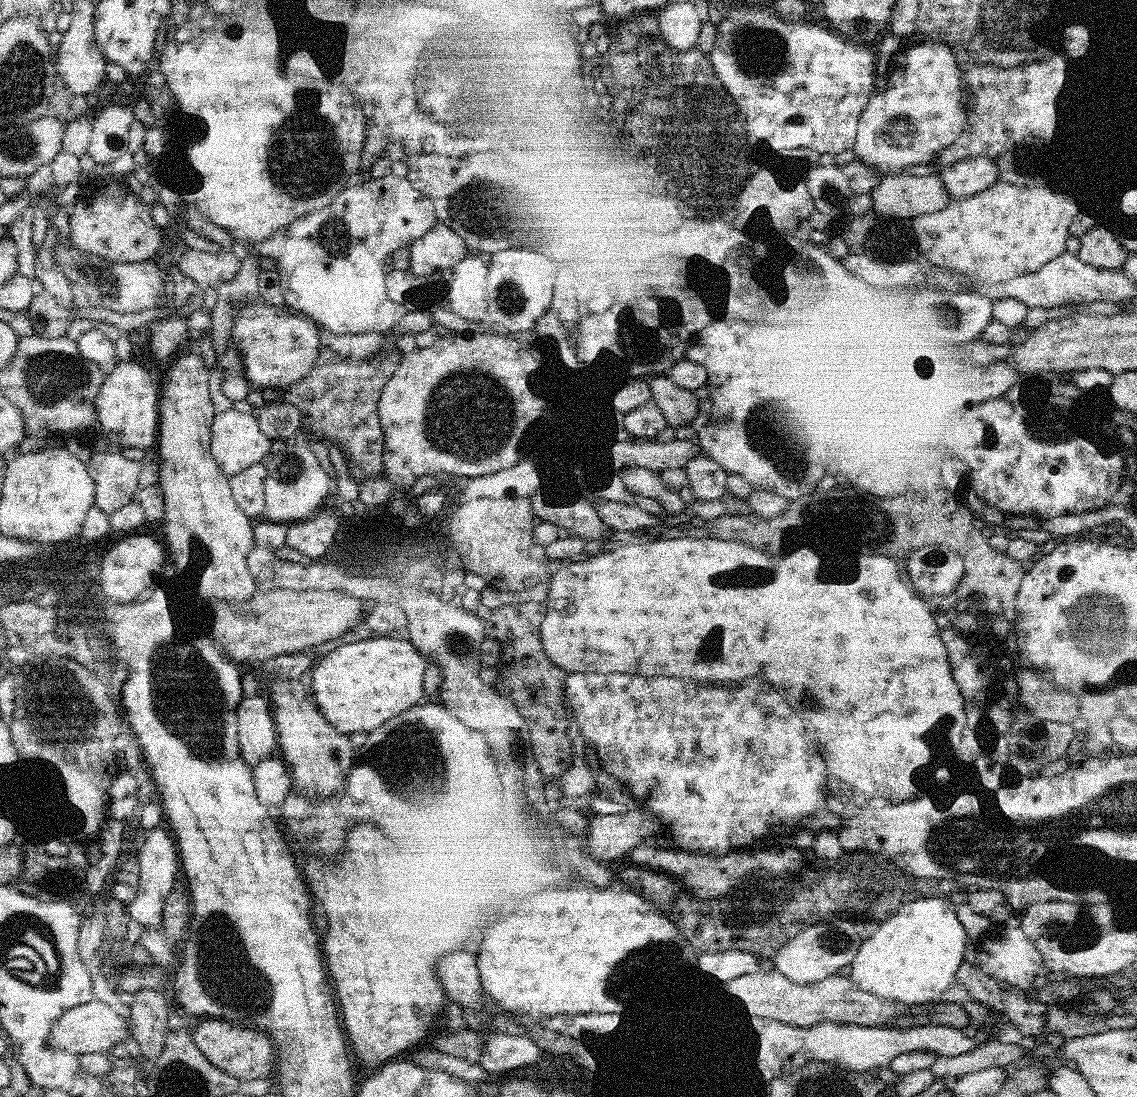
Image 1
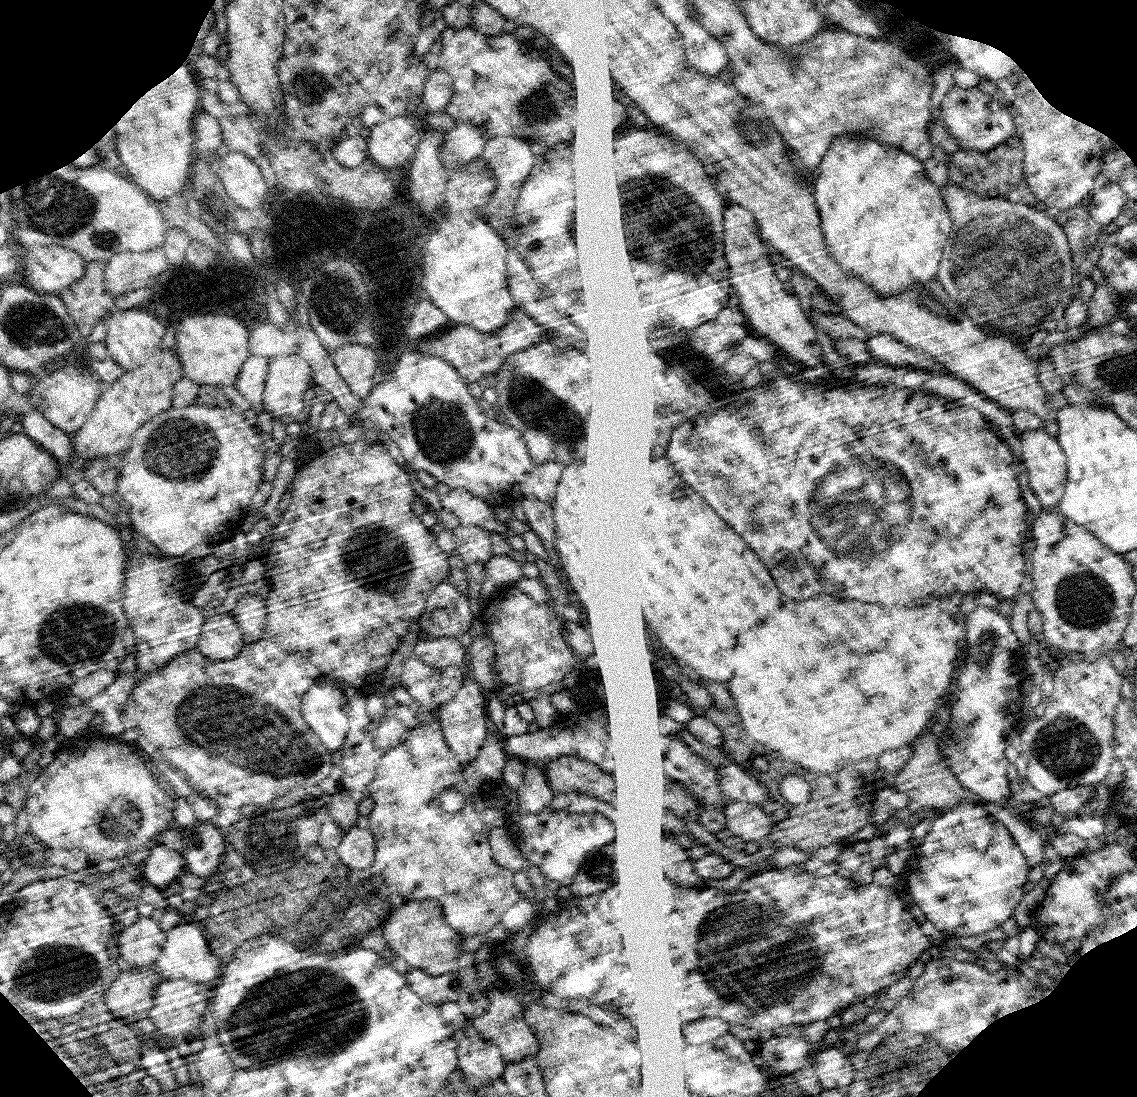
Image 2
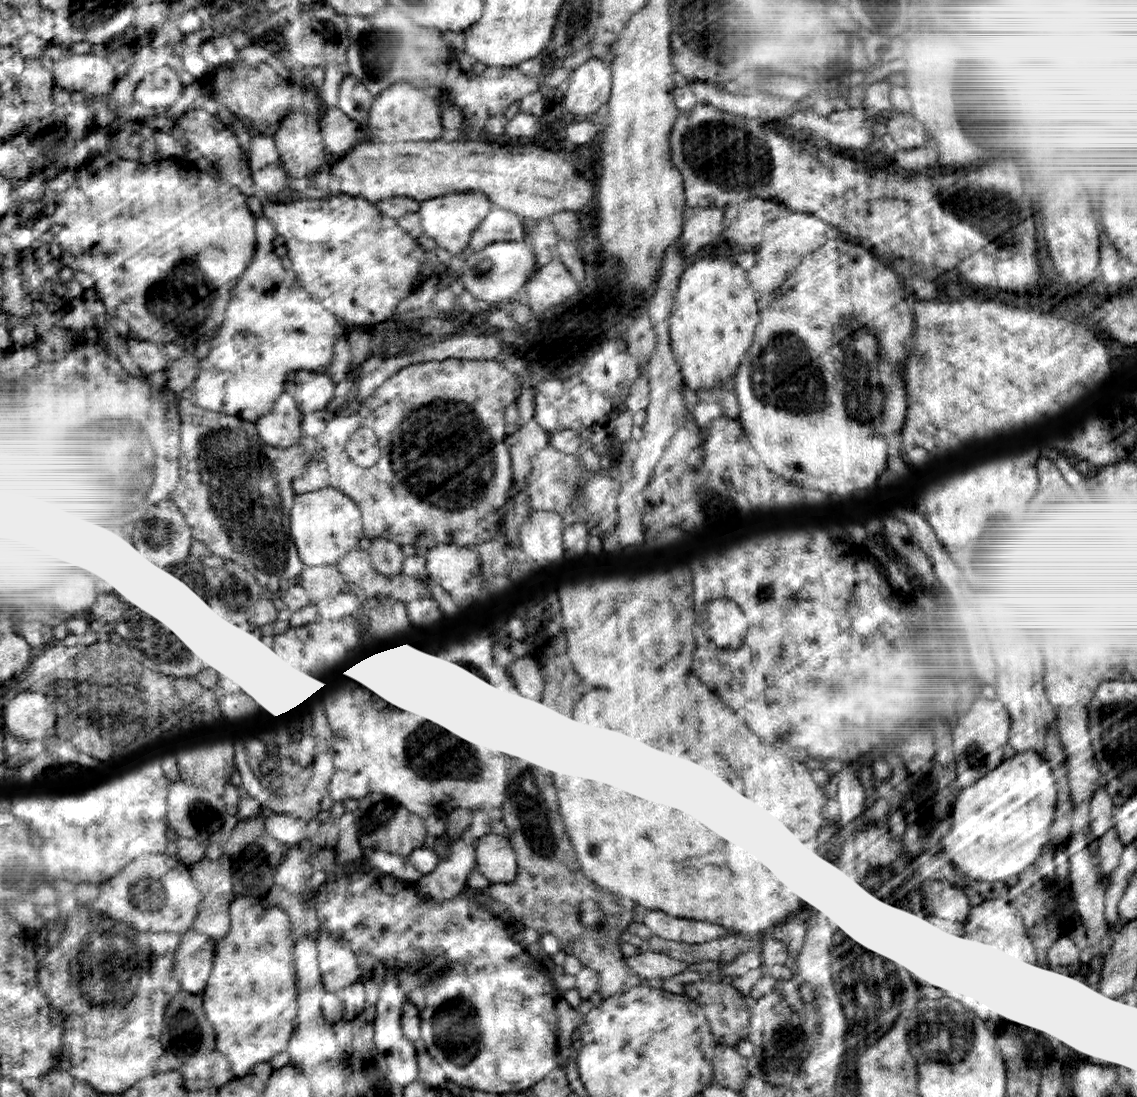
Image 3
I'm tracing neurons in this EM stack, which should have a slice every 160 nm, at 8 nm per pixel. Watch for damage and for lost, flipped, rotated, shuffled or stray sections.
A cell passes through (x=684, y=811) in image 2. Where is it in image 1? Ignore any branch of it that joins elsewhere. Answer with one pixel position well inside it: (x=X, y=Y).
(x=681, y=406)

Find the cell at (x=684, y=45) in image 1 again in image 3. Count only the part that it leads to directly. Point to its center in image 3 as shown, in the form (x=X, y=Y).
(x=28, y=717)

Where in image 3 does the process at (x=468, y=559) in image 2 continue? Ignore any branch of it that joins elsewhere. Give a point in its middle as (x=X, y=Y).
(x=541, y=538)

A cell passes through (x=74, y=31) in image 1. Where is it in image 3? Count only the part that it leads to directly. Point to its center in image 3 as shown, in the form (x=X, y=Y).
(x=91, y=76)

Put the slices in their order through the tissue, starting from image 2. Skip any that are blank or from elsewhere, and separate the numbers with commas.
2, 3, 1

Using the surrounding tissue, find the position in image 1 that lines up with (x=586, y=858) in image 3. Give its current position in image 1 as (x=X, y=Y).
(x=880, y=566)

